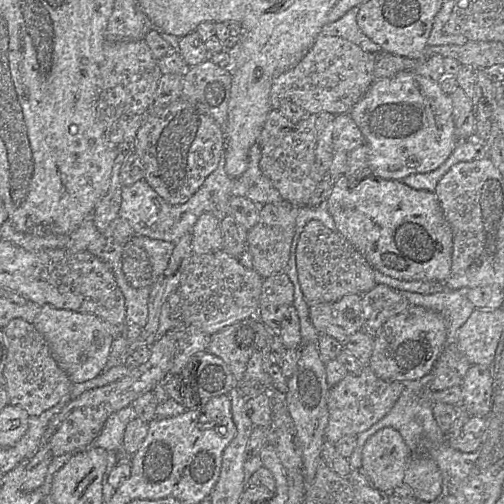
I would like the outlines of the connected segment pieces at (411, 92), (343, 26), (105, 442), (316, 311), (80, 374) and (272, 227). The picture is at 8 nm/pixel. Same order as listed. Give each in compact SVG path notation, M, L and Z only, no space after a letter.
M403 71L374 81L348 113L359 127L369 149L369 169L383 179L402 180L411 174L435 170L454 151L461 140L455 133L452 112L450 96L441 90L438 81L414 71Z
M358 7L351 8L338 20L323 26L319 35L346 39L359 46L363 51L372 54L383 52L379 45L366 37L359 29L356 20L357 12Z
M131 405L111 414L91 446L103 448L108 452L122 452L126 426L136 417L137 414Z
M349 294L336 302L310 306L310 320L319 334L326 334L340 343L362 330L364 318L362 295Z
M43 305L32 324L43 335L53 358L73 384L94 379L106 370L114 335L98 317Z
M285 200L260 206L258 222L248 231L247 251L252 255L253 270L263 279L284 273L290 258L296 216L300 207L303 206L292 205Z

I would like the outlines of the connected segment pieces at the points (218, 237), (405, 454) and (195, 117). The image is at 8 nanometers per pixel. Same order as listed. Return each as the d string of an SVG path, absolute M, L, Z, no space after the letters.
M211 213L202 214L191 231L193 254L208 254L222 251L223 239L220 221Z
M385 427L365 442L362 468L377 488L392 492L403 483L405 469L413 456L401 434L392 427Z
M183 98L172 101L165 107L152 107L136 134L134 154L143 164L144 180L170 205L186 203L200 188L205 179L215 171L225 149L225 136L214 119L195 102Z

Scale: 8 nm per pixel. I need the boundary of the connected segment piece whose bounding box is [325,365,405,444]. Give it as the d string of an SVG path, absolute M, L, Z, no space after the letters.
M364 365L358 373L348 372L341 381L329 388L327 396L329 420L325 429L325 440L335 444L346 435L358 435L369 429L392 409L404 386L401 381L385 381L379 378L368 365Z

